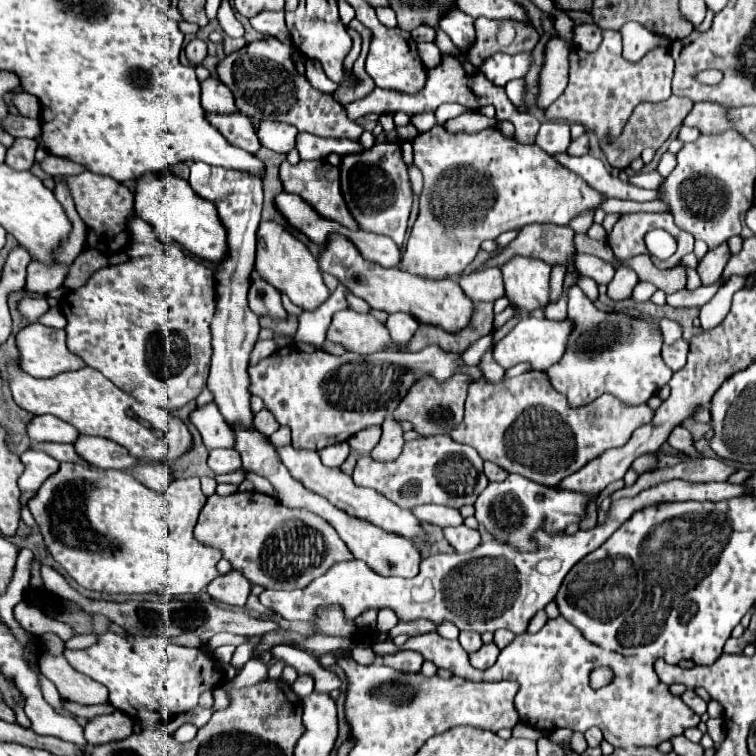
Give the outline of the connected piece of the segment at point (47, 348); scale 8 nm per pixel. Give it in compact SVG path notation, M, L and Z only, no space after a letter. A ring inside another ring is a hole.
M31 323L17 337L21 369L31 377L55 377L63 371L85 367L83 359L71 353L65 345L65 331Z

